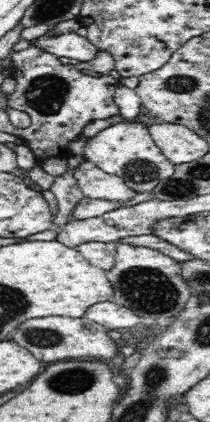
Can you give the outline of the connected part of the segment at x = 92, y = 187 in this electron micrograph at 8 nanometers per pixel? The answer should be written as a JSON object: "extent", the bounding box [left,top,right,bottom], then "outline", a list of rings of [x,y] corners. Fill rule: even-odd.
{"extent":[72,161,137,203],"outline":[[[82,161],[72,170],[83,196],[90,199],[126,203],[132,200],[137,192],[119,176],[108,174],[90,161]]]}

